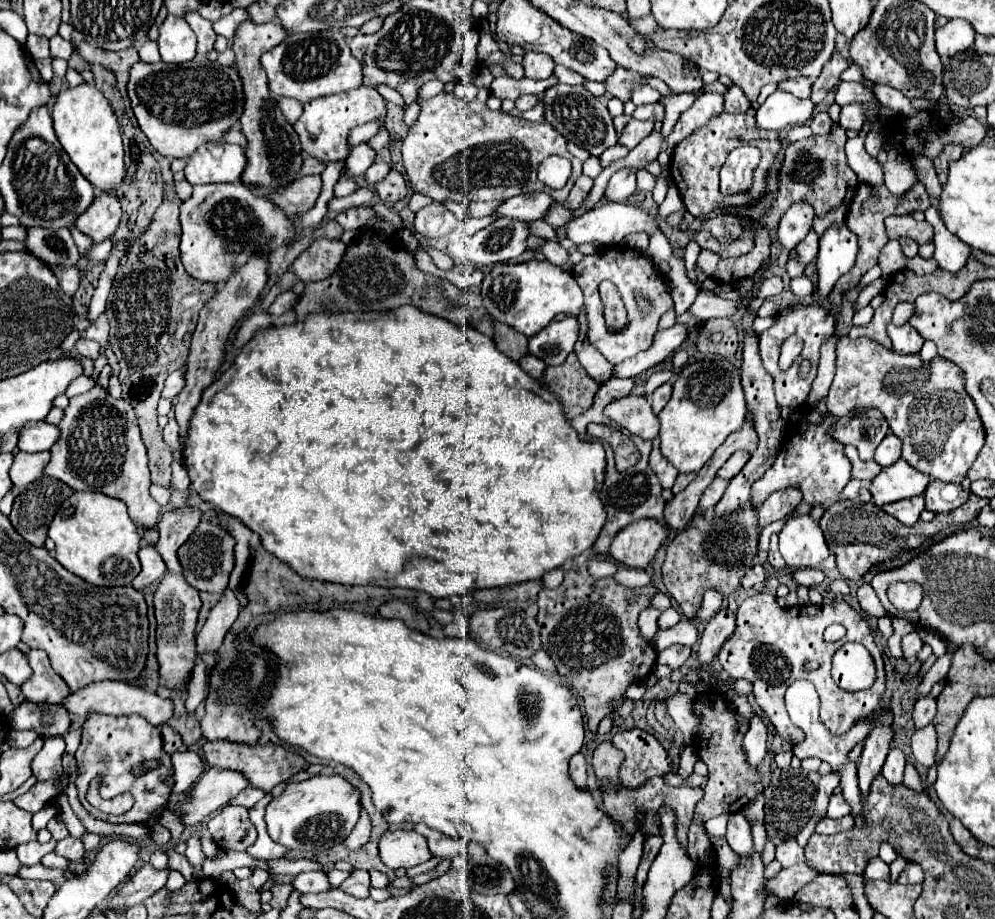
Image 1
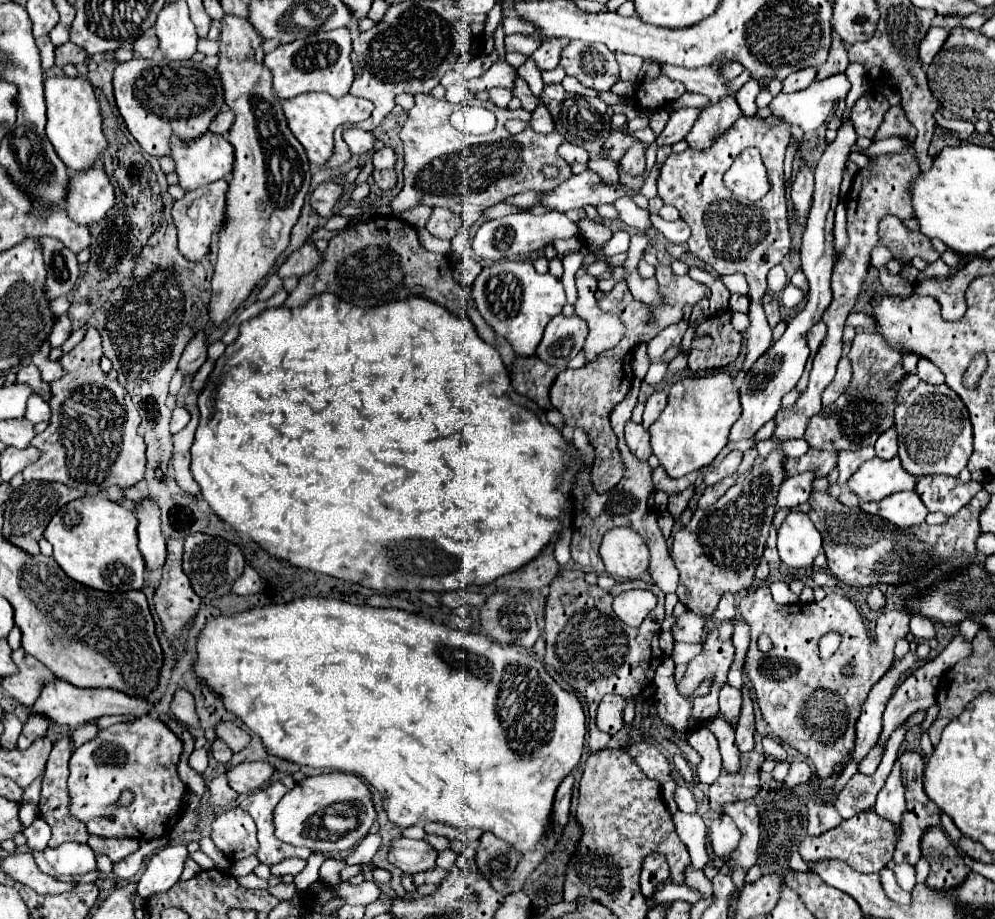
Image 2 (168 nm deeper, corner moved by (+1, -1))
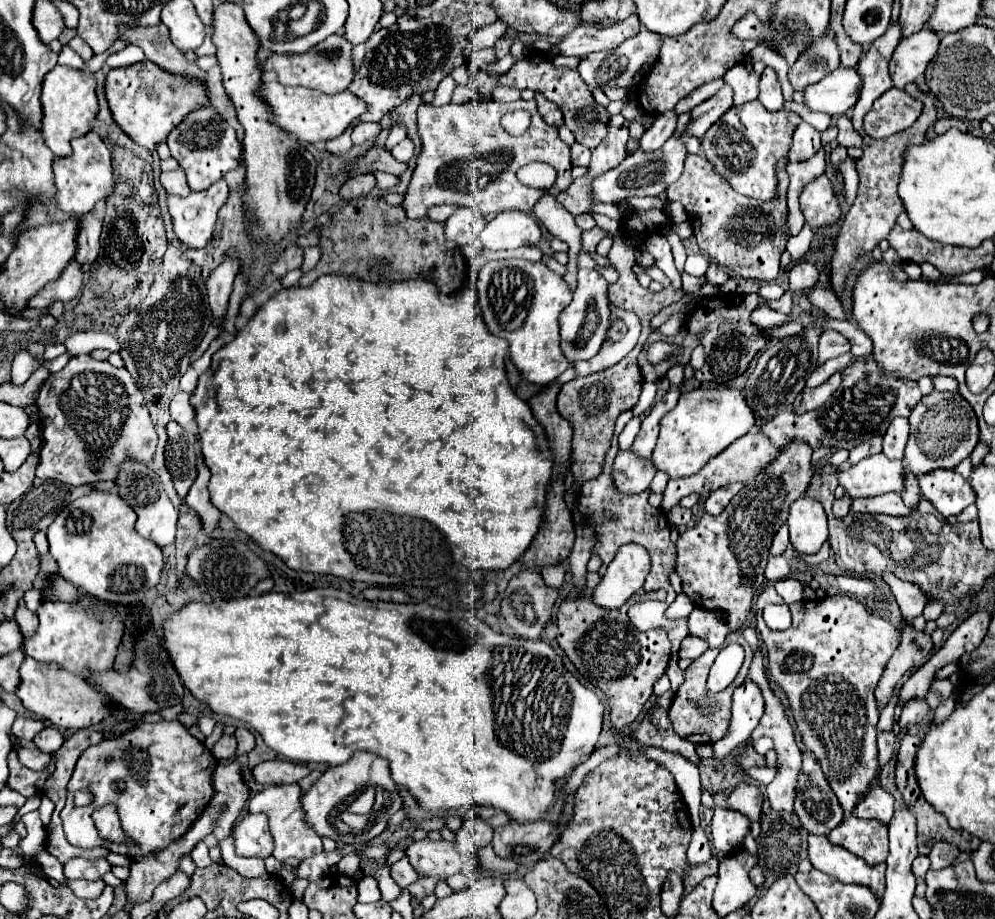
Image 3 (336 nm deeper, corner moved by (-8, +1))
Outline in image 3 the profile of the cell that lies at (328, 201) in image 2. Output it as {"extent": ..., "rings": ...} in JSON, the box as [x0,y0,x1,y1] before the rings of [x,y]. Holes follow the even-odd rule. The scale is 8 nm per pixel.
{"extent":[339,173,375,201],"rings":[[[371,173],[367,175],[355,175],[355,177],[349,177],[341,189],[339,189],[339,195],[343,201],[351,201],[351,199],[357,199],[357,197],[365,197],[373,191],[375,187],[375,177]]]}

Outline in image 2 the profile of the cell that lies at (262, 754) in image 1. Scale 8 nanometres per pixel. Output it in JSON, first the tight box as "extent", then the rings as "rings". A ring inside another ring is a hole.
{"extent":[212,739,232,765],"rings":[[[216,739],[216,741],[212,743],[212,757],[214,757],[216,761],[228,765],[230,759],[232,759],[232,751],[228,749],[228,745],[226,745],[222,739]]]}

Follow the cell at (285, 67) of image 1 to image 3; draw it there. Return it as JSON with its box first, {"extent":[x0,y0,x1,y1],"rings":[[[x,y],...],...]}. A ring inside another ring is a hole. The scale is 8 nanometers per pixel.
{"extent":[267,35,355,93],"rings":[[[331,35],[325,41],[313,45],[309,51],[301,55],[293,53],[273,53],[267,59],[267,69],[275,69],[281,85],[301,85],[307,89],[317,89],[323,93],[341,93],[347,91],[351,81],[355,79],[355,67],[351,59],[353,45],[347,43],[345,35]]]}

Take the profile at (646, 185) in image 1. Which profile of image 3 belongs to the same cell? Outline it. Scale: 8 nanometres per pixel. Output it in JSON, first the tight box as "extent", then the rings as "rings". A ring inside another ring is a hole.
{"extent":[591,135,685,203],"rings":[[[673,135],[659,151],[635,151],[627,155],[627,159],[601,175],[597,175],[591,181],[591,197],[597,203],[621,203],[631,197],[647,197],[647,195],[661,195],[665,187],[669,187],[679,175],[683,173],[683,161],[685,161],[685,147],[679,143],[679,135]]]}

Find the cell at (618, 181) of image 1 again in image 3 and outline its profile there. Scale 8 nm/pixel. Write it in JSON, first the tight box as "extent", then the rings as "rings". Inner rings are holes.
{"extent":[639,111,677,151],"rings":[[[667,111],[663,115],[659,115],[653,125],[643,133],[643,137],[639,139],[639,147],[643,151],[651,151],[651,149],[659,149],[663,147],[663,143],[673,135],[675,131],[675,123],[677,123],[677,115],[675,111]]]}

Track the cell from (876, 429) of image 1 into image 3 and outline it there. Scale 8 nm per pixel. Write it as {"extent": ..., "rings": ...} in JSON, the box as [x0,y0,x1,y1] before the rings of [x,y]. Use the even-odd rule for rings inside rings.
{"extent":[761,355,921,449],"rings":[[[865,355],[865,359],[853,359],[851,365],[843,369],[843,385],[833,395],[833,403],[827,401],[821,409],[807,411],[803,415],[785,409],[761,425],[763,435],[771,439],[777,447],[781,447],[787,439],[803,439],[813,449],[819,447],[843,447],[853,449],[855,445],[873,439],[875,435],[883,435],[889,423],[895,417],[909,417],[915,403],[921,399],[921,391],[915,381],[903,377],[891,377],[877,361],[875,355]]]}

